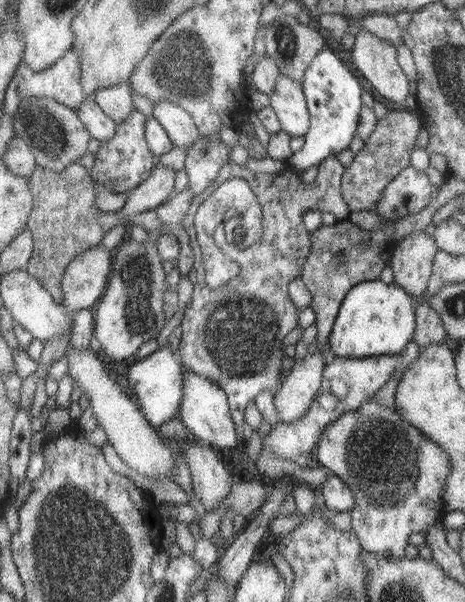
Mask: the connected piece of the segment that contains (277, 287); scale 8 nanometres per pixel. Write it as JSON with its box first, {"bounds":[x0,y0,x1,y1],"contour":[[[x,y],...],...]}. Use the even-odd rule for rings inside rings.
{"bounds":[179,156,352,428],"contour":[[[336,156],[328,157],[319,164],[318,176],[312,184],[304,182],[302,171],[294,168],[279,174],[254,174],[245,165],[224,164],[215,183],[194,197],[191,210],[182,222],[189,233],[195,260],[187,274],[192,282],[193,295],[180,324],[179,354],[187,369],[216,382],[228,394],[238,428],[244,426],[247,404],[264,392],[276,398],[283,388],[284,340],[294,328],[298,328],[301,310],[288,290],[292,280],[300,279],[302,268],[312,254],[312,231],[306,228],[304,216],[310,210],[320,210],[334,214],[340,224],[349,223],[352,210],[341,189],[345,172],[346,166]],[[234,178],[244,178],[258,195],[262,204],[264,234],[252,248],[244,250],[244,270],[240,272],[240,277],[236,276],[228,284],[212,289],[206,282],[205,260],[194,222],[197,211],[210,195]]]}

